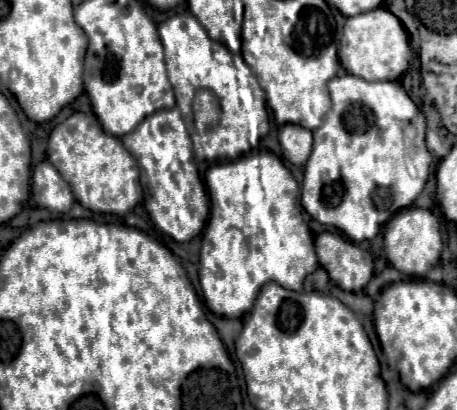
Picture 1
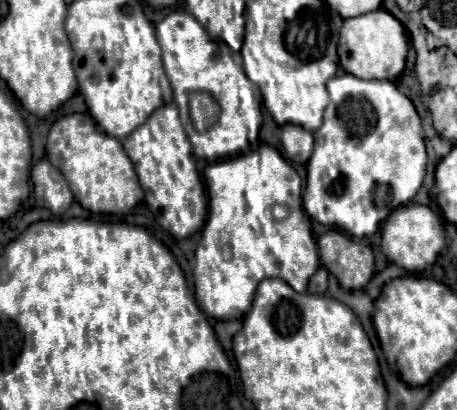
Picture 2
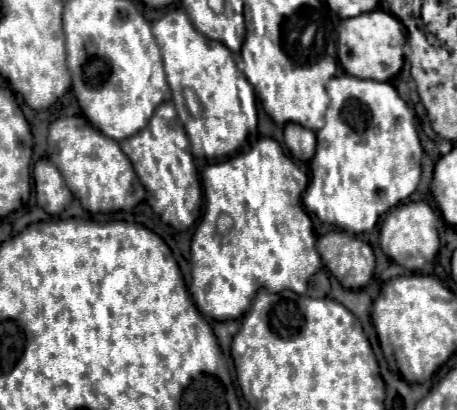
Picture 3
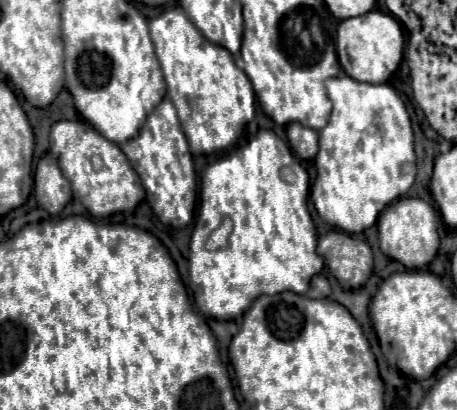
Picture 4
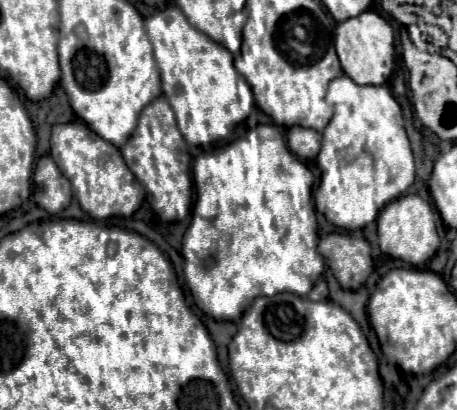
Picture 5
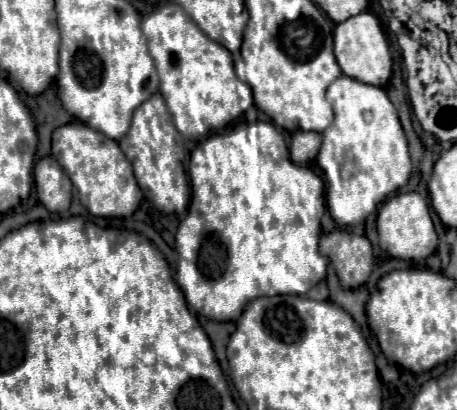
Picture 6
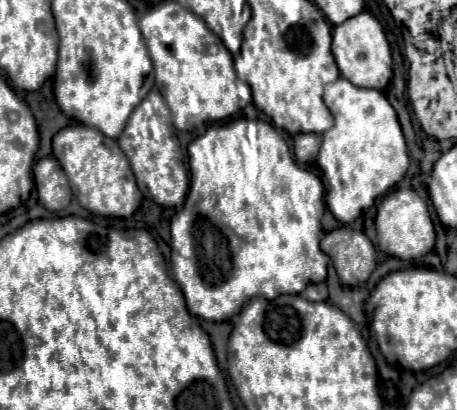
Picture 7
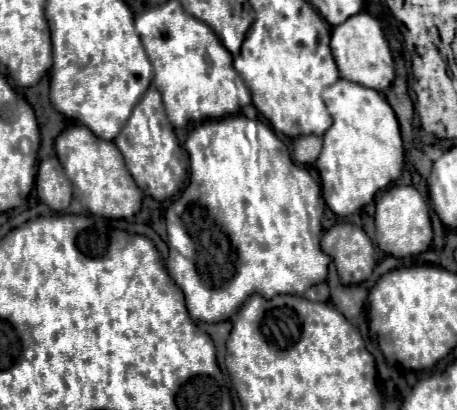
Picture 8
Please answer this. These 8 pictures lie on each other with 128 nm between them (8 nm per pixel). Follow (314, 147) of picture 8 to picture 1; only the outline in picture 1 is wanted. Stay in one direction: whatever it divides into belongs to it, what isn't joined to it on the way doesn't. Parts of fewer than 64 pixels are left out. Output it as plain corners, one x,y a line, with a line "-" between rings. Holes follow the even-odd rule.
286,124
280,132
280,146
286,160
296,166
304,166
312,152
312,132
298,124

